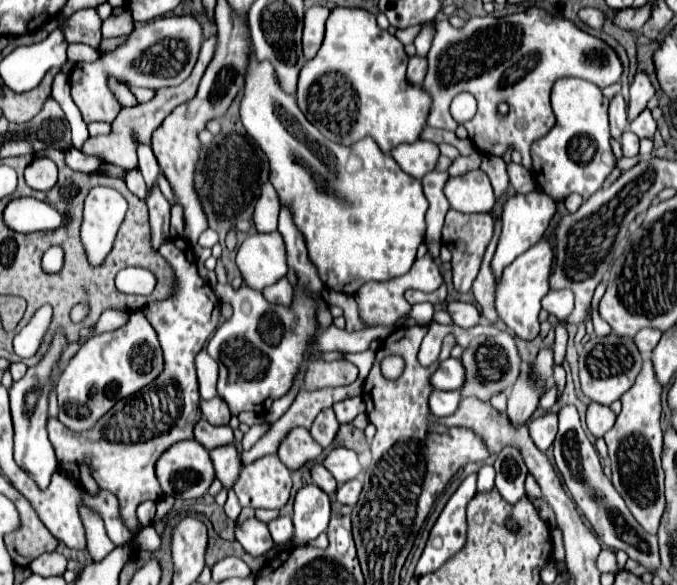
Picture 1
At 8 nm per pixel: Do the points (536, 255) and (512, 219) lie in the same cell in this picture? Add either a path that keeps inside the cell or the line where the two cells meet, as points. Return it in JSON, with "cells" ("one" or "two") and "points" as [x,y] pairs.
{"cells":"two","points":[[497,282],[501,281],[502,273],[510,263],[513,263],[521,254],[524,254],[531,246],[534,246],[544,237]]}

